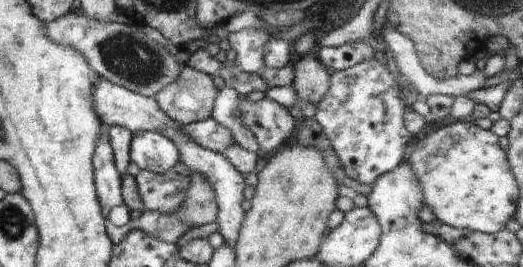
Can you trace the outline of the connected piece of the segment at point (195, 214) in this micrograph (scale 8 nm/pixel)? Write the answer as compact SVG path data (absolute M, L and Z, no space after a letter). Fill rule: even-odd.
M191 172L192 180L188 184L186 190L186 198L184 204L180 206L180 210L176 210L174 214L160 214L156 211L143 211L142 215L136 220L135 227L142 230L144 234L150 234L152 238L160 239L162 242L172 244L178 242L187 230L194 226L203 226L217 222L218 203L216 202L216 194L210 186L210 182L200 174L200 172Z

